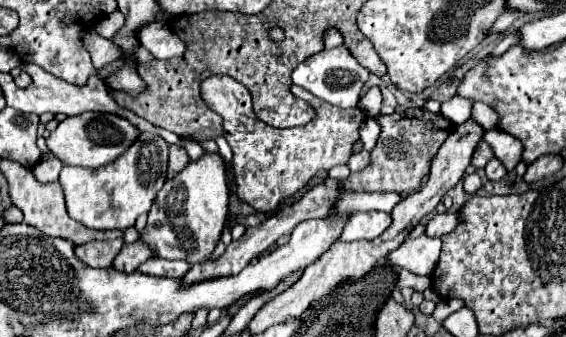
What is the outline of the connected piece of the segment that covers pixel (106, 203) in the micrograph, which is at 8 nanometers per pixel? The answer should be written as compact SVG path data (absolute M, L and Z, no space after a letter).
M142 132L140 138L118 160L102 168L72 168L64 166L60 182L66 194L68 214L94 230L124 230L134 226L140 214L146 214L166 182L168 144L156 134Z

